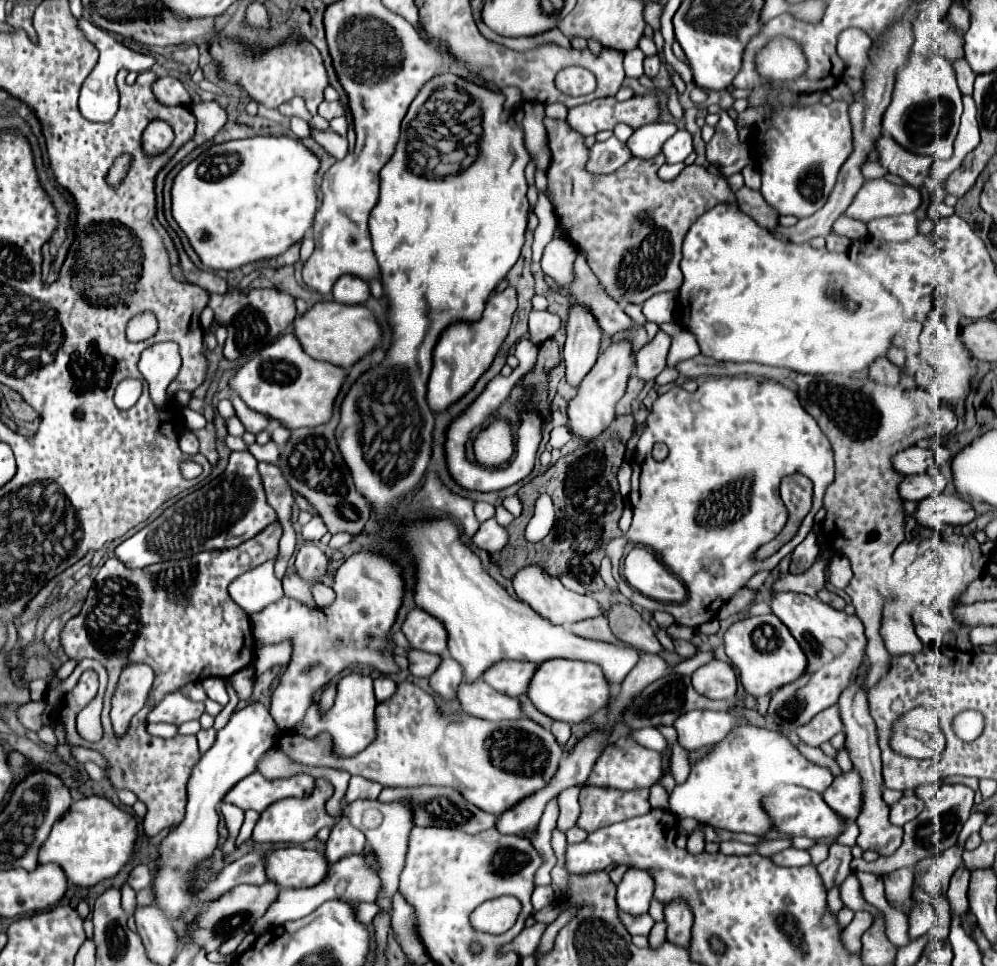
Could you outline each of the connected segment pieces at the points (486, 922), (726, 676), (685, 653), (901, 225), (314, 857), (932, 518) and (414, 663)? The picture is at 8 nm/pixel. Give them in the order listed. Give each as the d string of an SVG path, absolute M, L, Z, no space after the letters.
M497 897L485 901L471 913L471 925L485 933L505 933L513 927L521 907L515 897Z
M711 659L693 673L693 687L705 697L731 701L737 691L737 675L729 663Z
M673 639L673 645L675 645L675 651L685 659L689 659L689 657L693 657L697 653L697 649L685 639Z
M899 215L899 217L881 217L867 223L869 235L883 241L907 241L917 235L917 217Z
M285 847L265 853L267 881L279 887L311 887L325 879L327 861L321 853L303 847Z
M937 493L917 503L913 517L919 525L939 531L943 525L967 525L975 519L975 509L959 495Z
M409 651L407 659L409 659L409 671L415 677L431 677L433 669L437 669L437 665L441 663L439 655L431 655L425 651Z

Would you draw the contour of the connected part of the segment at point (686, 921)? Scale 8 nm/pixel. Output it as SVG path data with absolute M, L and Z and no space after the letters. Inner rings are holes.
M673 901L665 907L665 923L667 923L667 939L673 945L679 947L689 947L691 939L691 925L693 925L693 915L691 909L685 907L685 901Z

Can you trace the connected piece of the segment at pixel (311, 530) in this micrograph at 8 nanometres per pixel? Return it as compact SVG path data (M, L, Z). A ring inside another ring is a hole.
M315 515L315 517L303 527L303 531L301 531L303 539L305 539L305 541L311 541L311 543L317 543L325 533L327 533L327 529L325 529L323 521L321 521L317 515Z

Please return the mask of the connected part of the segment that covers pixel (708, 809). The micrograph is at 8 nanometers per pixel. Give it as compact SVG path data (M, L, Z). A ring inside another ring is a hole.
M735 727L727 733L727 737L723 737L705 757L697 759L691 765L691 773L687 777L687 781L683 785L677 785L669 797L669 809L671 813L675 813L677 817L693 817L699 823L717 827L717 829L725 829L731 833L751 833L751 835L767 835L769 831L773 831L773 819L769 817L769 813L763 809L763 799L767 797L767 793L777 787L777 785L799 785L817 793L823 793L833 781L833 775L827 767L815 765L811 761L807 761L793 745L787 737L783 737L781 733L773 733L767 729L757 729L757 727Z

